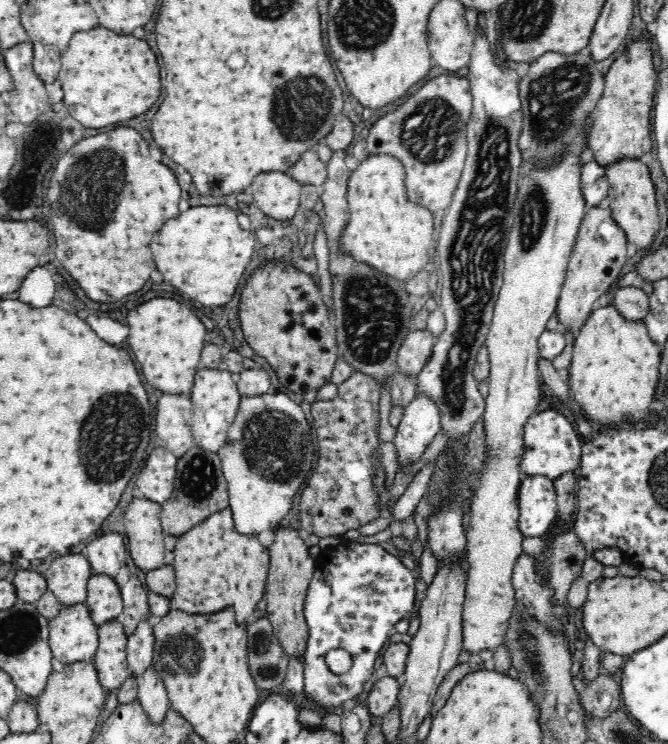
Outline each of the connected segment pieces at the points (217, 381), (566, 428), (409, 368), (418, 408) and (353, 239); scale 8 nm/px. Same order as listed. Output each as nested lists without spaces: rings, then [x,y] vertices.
[[[225,367],[216,370],[198,370],[198,376],[194,376],[194,388],[191,388],[190,392],[193,406],[191,431],[197,446],[214,453],[224,446],[228,429],[234,422],[242,397],[243,395],[237,389],[234,374]]]
[[[554,409],[533,414],[524,424],[524,456],[520,470],[530,476],[547,476],[552,482],[566,472],[574,472],[580,466],[584,440],[576,431],[574,423],[566,415]]]
[[[410,329],[406,333],[406,338],[402,341],[402,344],[398,350],[396,366],[398,372],[402,375],[410,375],[417,378],[417,374],[425,367],[430,355],[432,354],[432,347],[434,346],[435,338],[428,329]]]
[[[416,392],[414,400],[404,409],[391,445],[395,446],[399,467],[410,468],[420,462],[420,457],[441,430],[441,424],[439,408],[425,394]]]
[[[370,154],[349,176],[346,199],[349,219],[339,236],[339,250],[400,281],[408,280],[430,262],[434,222],[427,208],[408,200],[405,166],[394,156]]]

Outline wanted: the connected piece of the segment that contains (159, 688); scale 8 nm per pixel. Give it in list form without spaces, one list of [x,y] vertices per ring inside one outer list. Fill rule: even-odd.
[[[150,666],[140,678],[137,678],[137,683],[137,701],[152,724],[162,724],[169,706],[169,696],[163,680]]]

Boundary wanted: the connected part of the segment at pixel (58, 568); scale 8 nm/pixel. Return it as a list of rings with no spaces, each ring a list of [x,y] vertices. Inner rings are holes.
[[[68,554],[68,556],[56,558],[50,564],[50,568],[44,574],[44,578],[47,582],[47,590],[51,590],[58,597],[59,602],[67,606],[72,606],[74,604],[84,603],[87,599],[87,582],[91,573],[92,570],[89,560],[86,560],[80,554]]]

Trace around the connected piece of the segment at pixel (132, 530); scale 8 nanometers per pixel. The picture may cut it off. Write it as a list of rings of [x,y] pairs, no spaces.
[[[148,499],[136,500],[126,512],[126,544],[135,566],[144,571],[164,566],[164,530],[159,518],[161,505]]]

